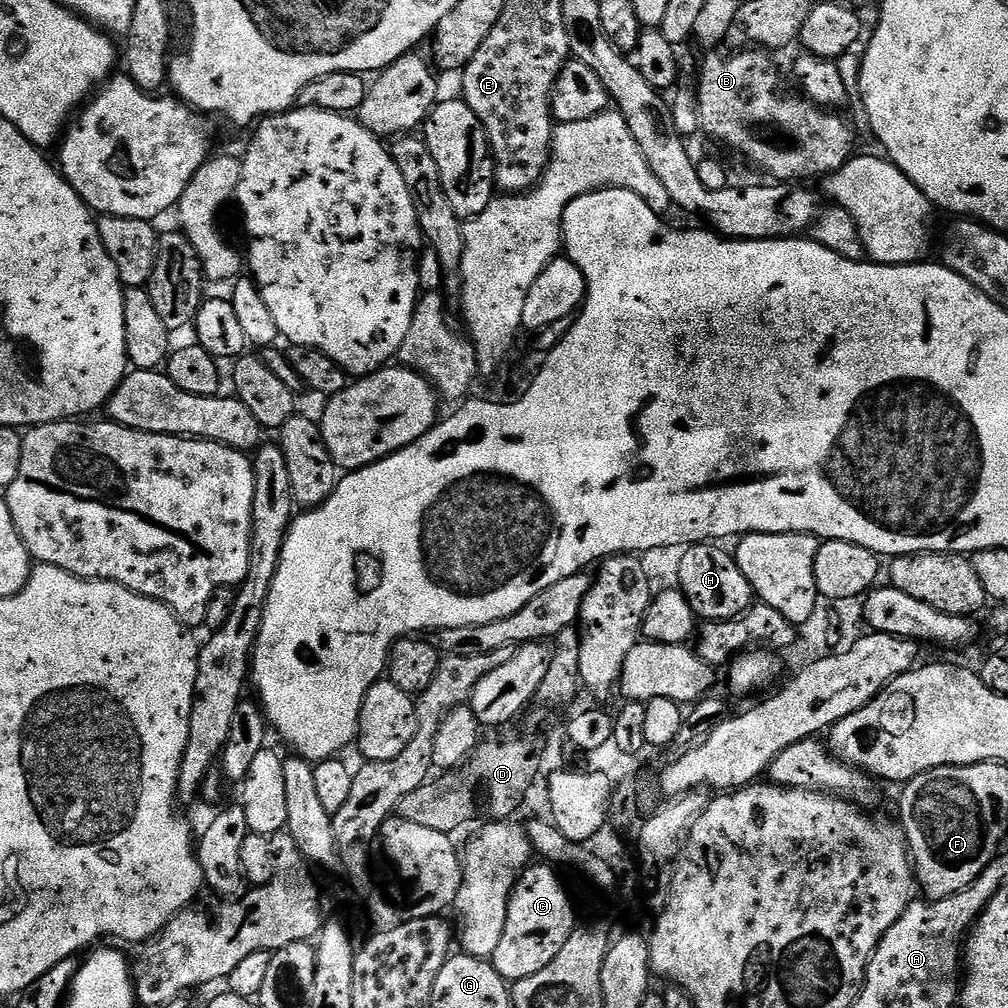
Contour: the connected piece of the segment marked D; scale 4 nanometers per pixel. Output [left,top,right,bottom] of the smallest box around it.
[395,726,541,834]

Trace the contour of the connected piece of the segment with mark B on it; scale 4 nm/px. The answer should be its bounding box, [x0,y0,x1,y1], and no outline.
[698,46,854,182]

